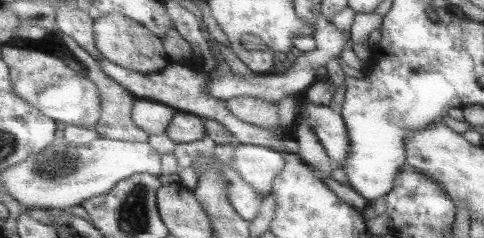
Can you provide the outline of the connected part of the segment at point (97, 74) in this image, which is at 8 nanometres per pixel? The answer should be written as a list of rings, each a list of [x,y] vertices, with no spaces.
[[[56,28],[57,34],[60,39],[66,45],[66,47],[73,53],[76,58],[82,58],[80,64],[84,64],[83,67],[87,69],[86,74],[93,80],[93,83],[98,87],[100,92],[100,98],[102,99],[102,118],[98,121],[97,131],[106,138],[112,140],[124,140],[124,141],[138,141],[148,142],[148,136],[150,133],[142,129],[140,125],[136,124],[134,117],[132,117],[132,110],[134,108],[134,102],[138,97],[126,88],[122,84],[118,84],[116,80],[110,78],[101,68],[98,60],[94,58],[86,49],[82,48],[80,44],[74,41],[70,36],[66,35],[59,28]]]

